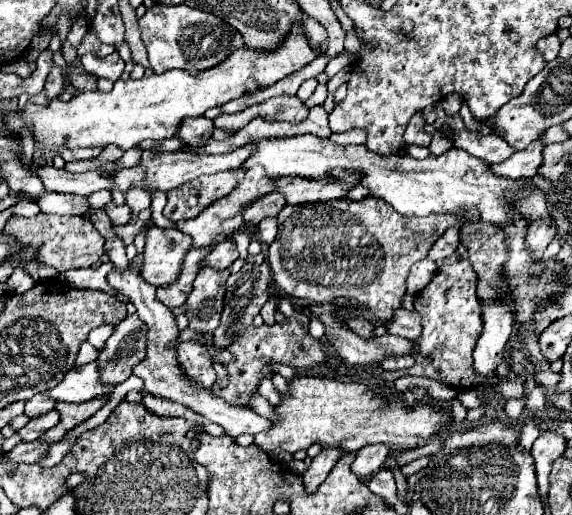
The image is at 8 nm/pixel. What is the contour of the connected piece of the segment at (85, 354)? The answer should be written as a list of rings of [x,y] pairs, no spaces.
[[[84,342],[84,344],[80,346],[80,354],[78,354],[74,366],[84,366],[84,364],[88,364],[88,362],[94,362],[96,358],[98,358],[98,350],[96,350],[90,342]]]

